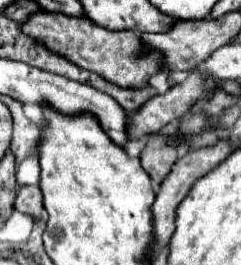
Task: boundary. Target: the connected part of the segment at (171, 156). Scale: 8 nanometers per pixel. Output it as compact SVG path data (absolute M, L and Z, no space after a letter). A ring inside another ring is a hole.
M149 135L149 143L141 155L141 165L151 177L151 181L155 183L155 187L163 183L163 179L173 169L175 161L177 161L177 153L169 137Z

